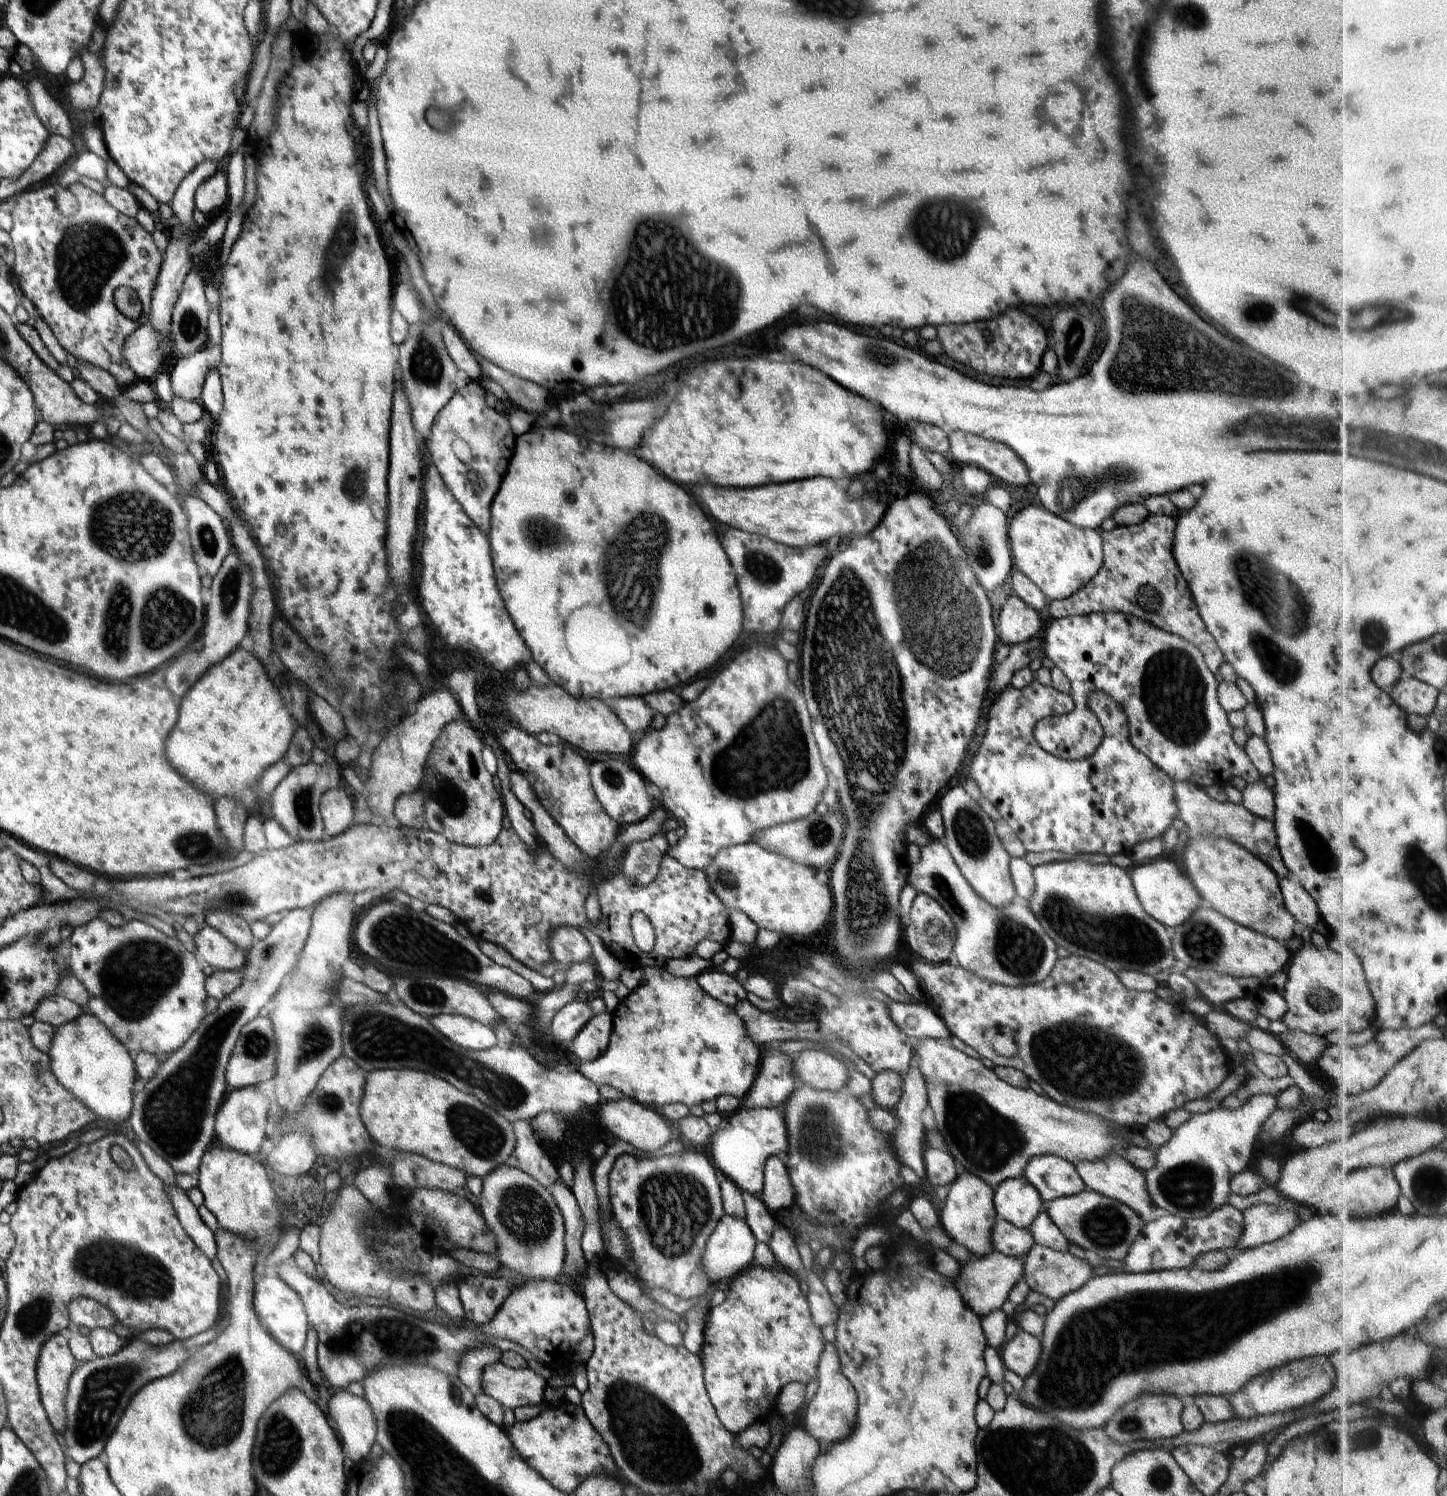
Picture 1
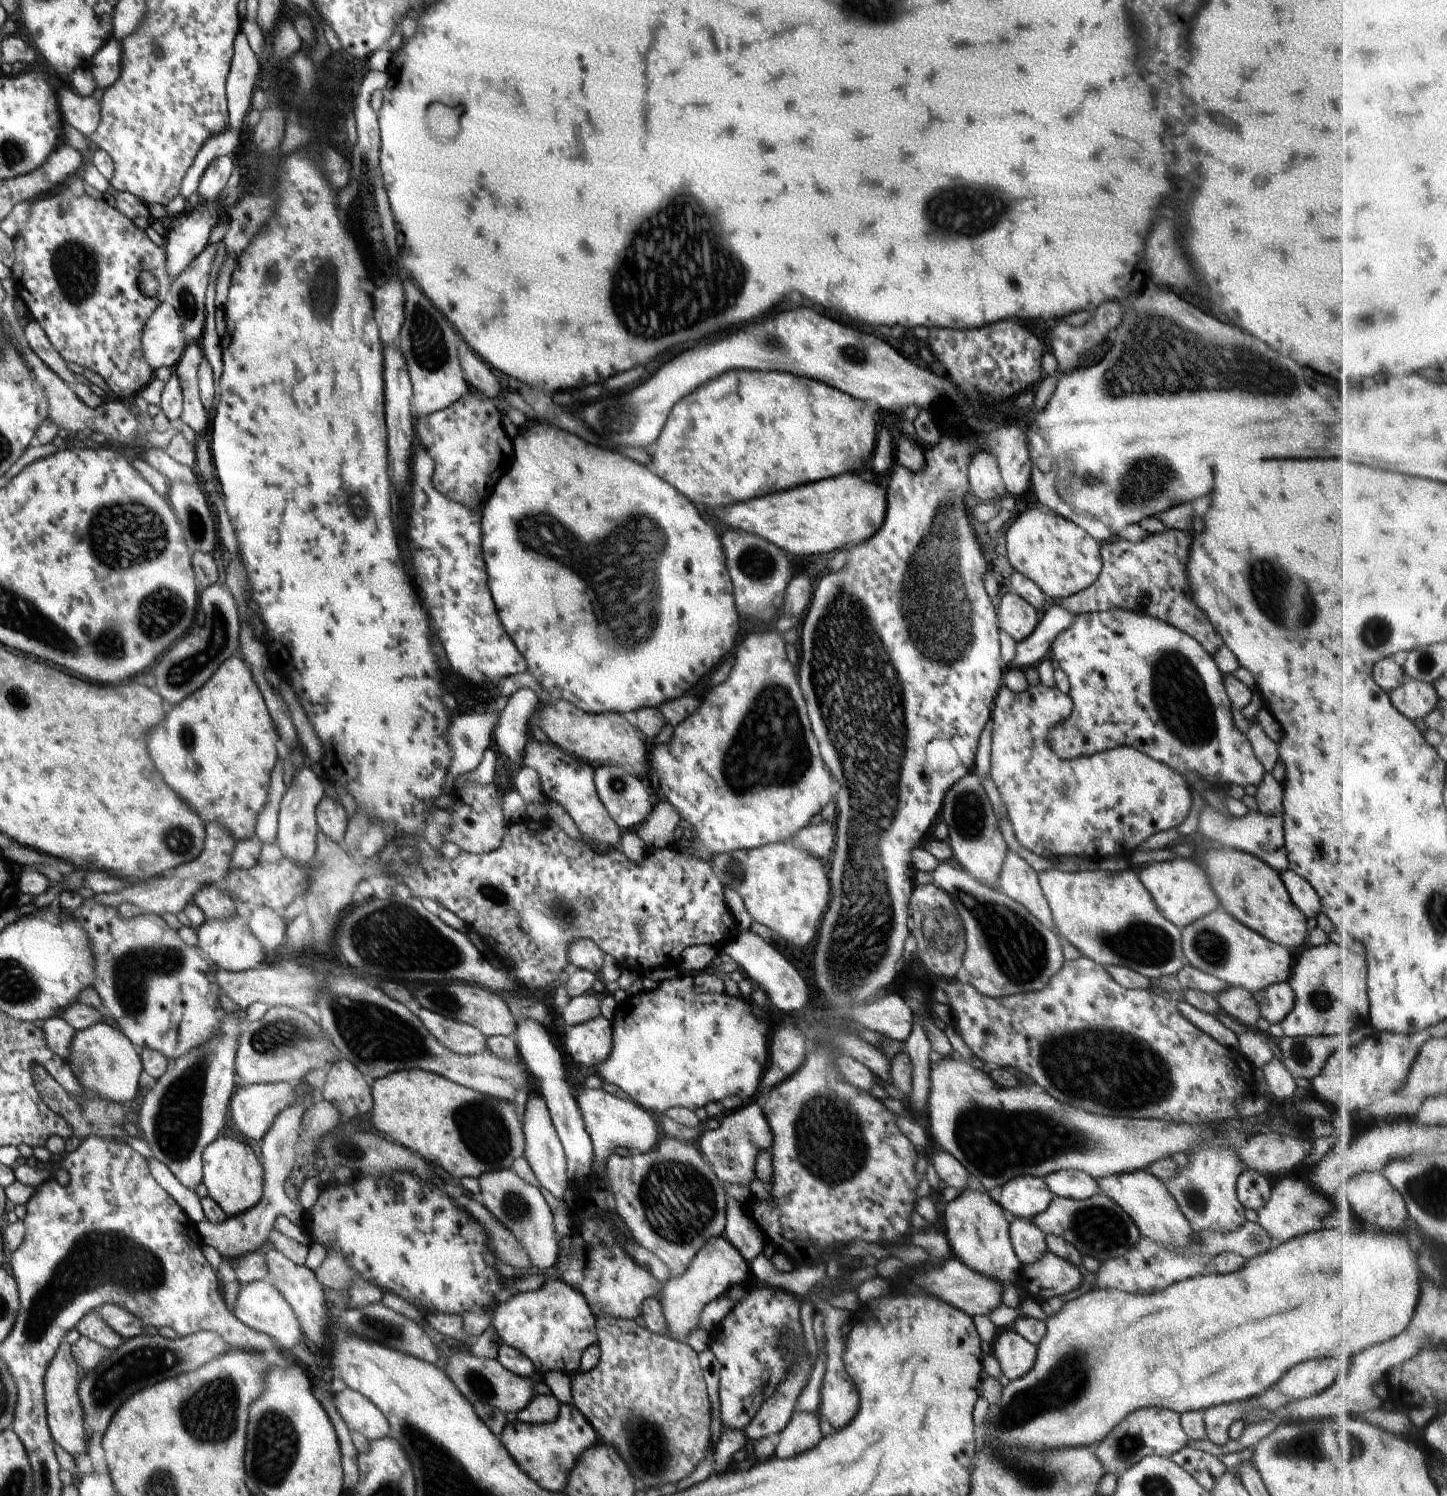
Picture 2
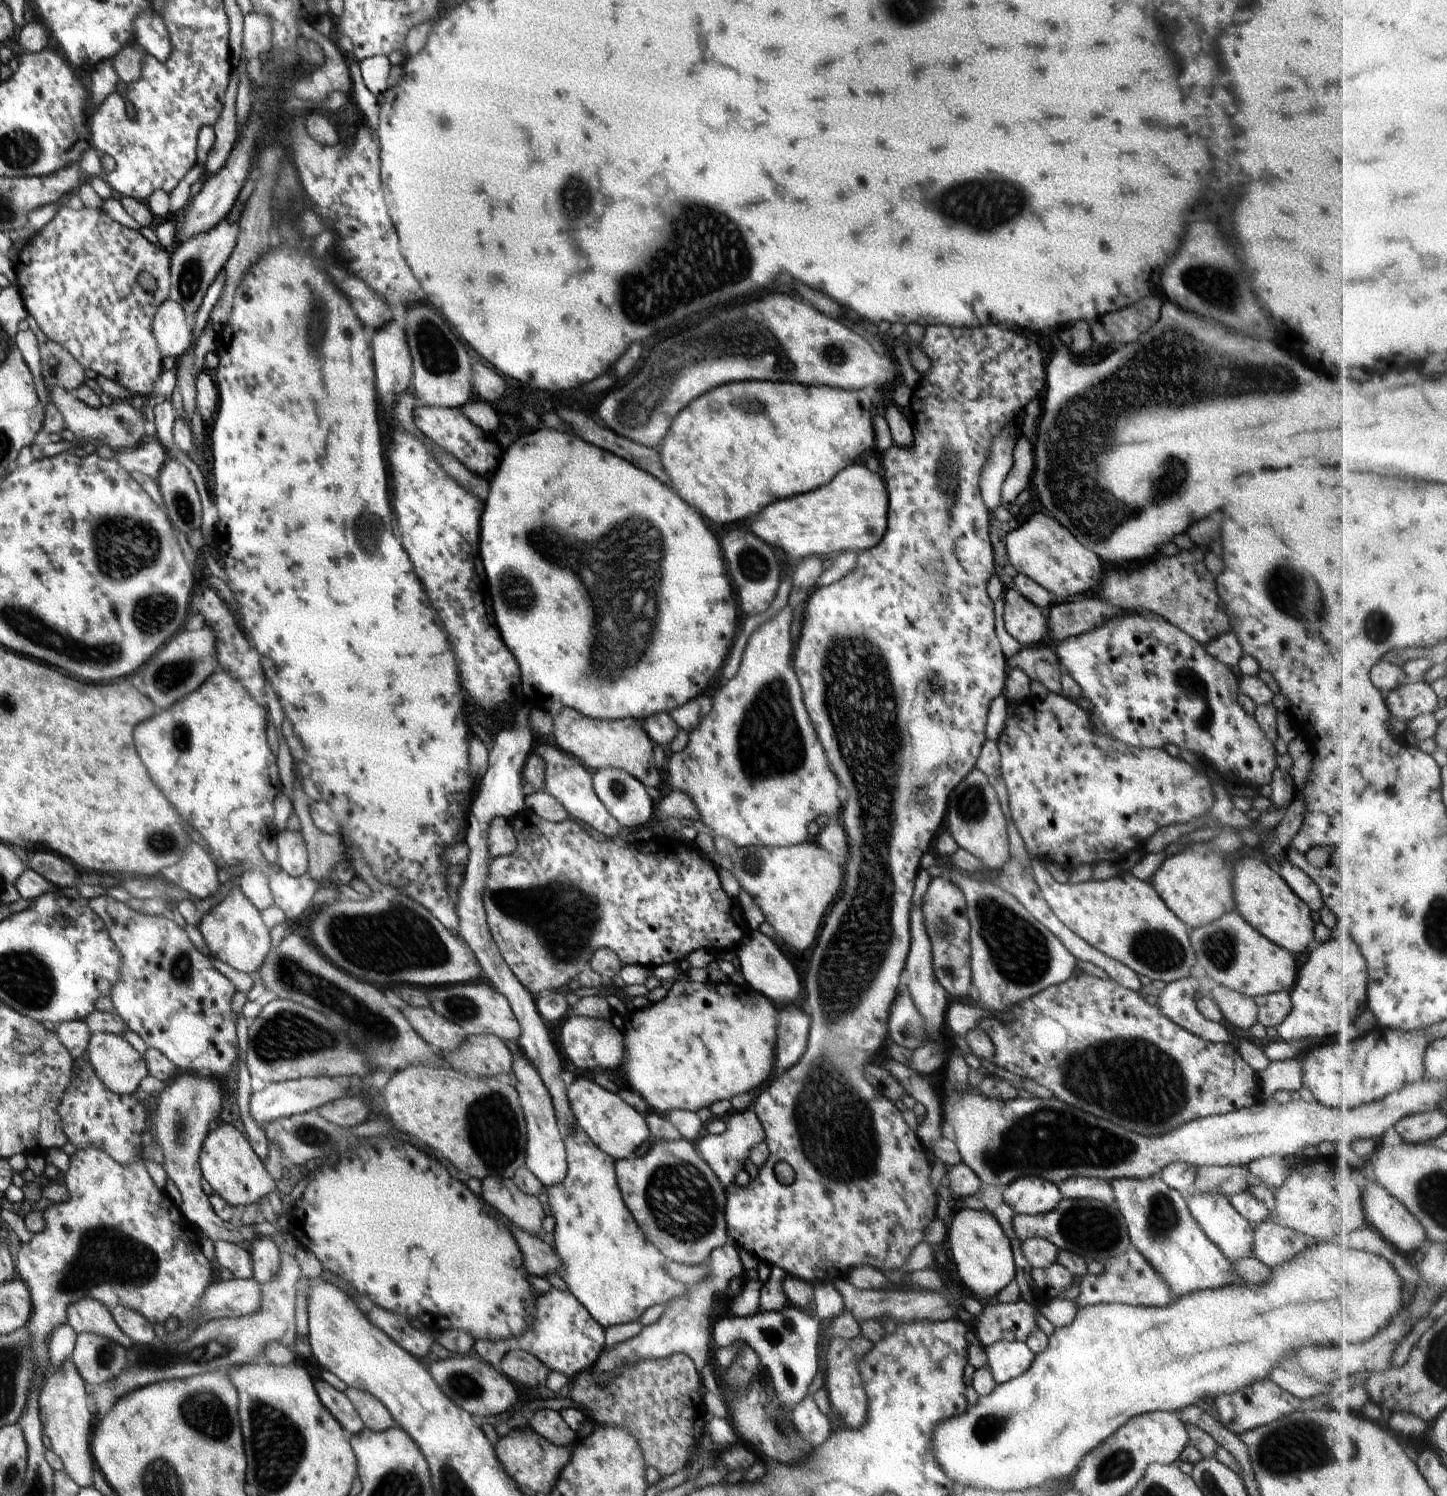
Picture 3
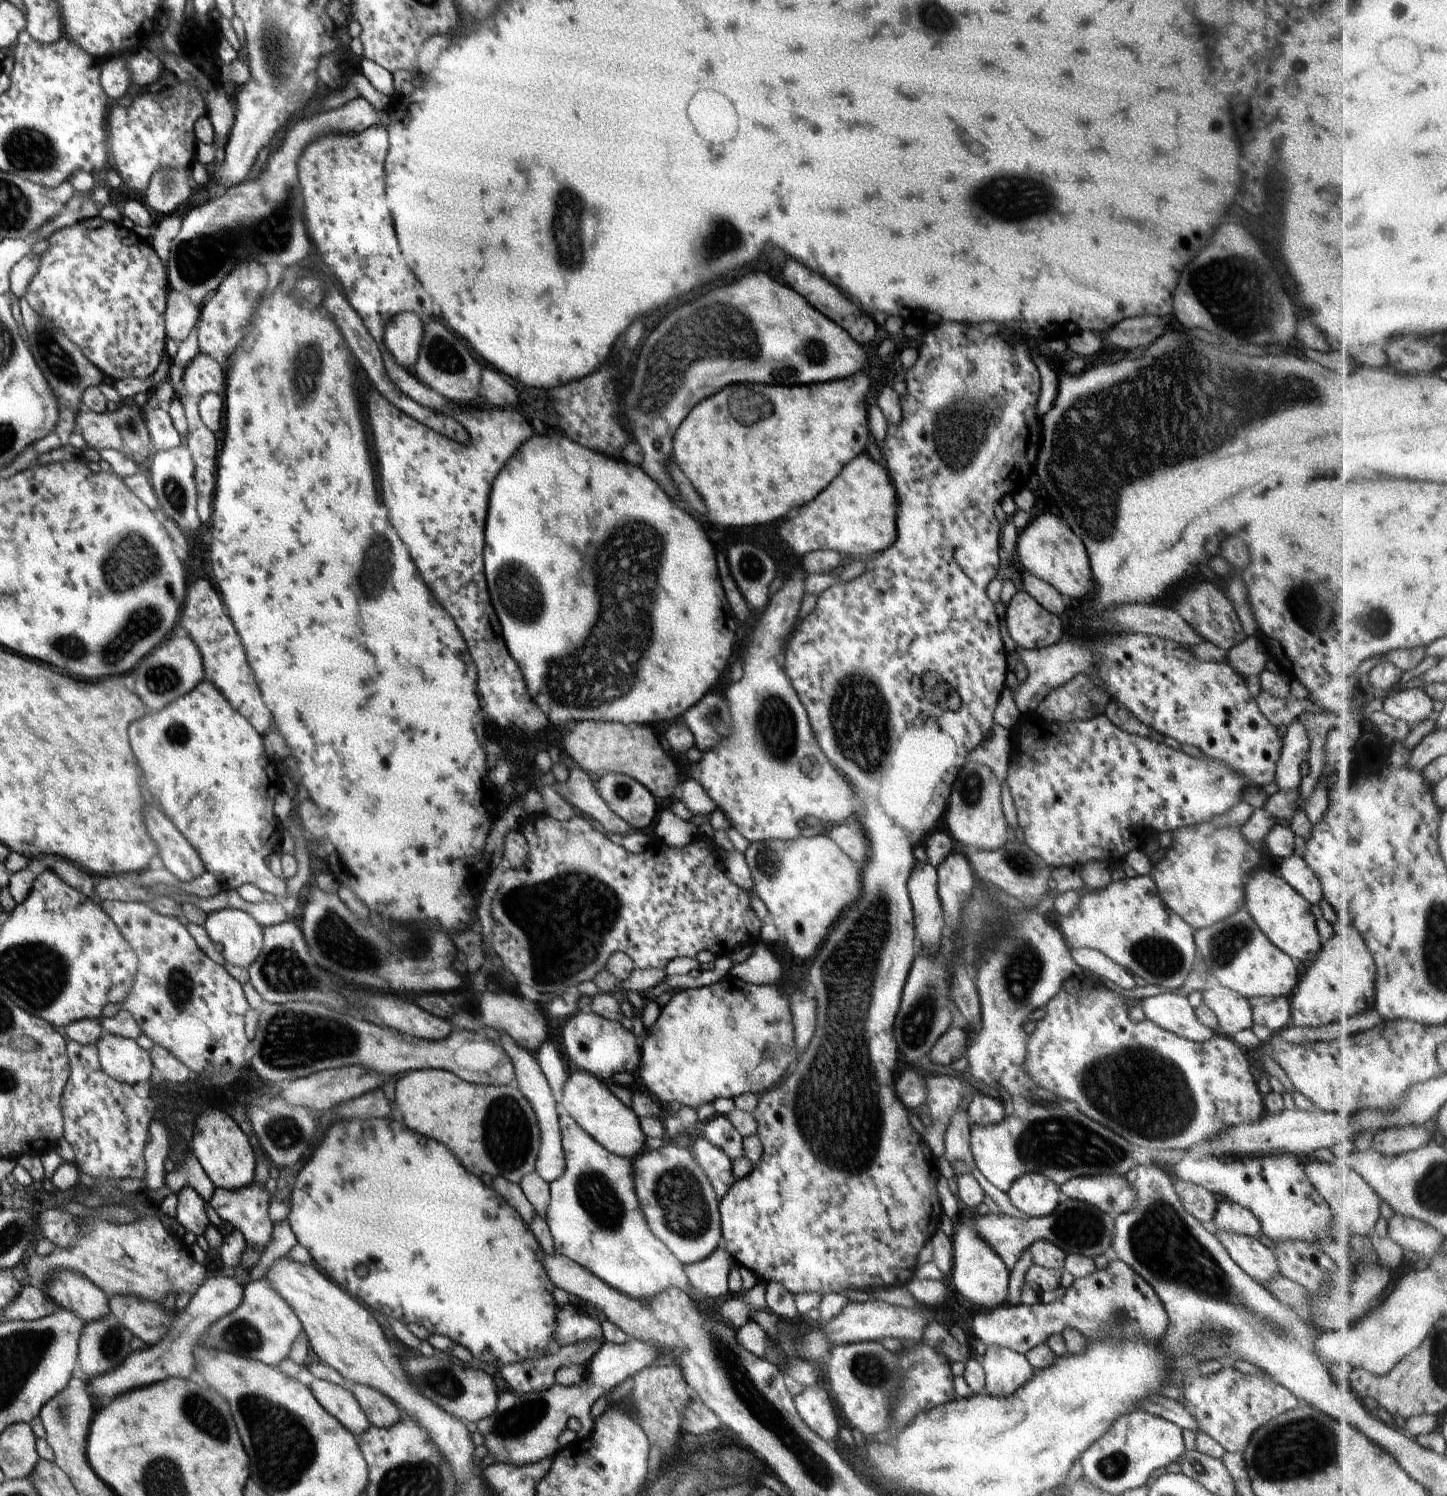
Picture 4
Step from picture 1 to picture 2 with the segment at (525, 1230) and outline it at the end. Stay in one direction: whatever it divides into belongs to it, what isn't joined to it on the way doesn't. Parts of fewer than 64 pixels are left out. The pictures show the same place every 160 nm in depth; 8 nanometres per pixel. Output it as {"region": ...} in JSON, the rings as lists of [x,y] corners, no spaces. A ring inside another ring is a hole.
{"region":[[[511,1168],[481,1174],[478,1178],[482,1205],[488,1209],[508,1232],[518,1239],[538,1270],[552,1272],[560,1254],[558,1240],[554,1236],[554,1224],[550,1206],[538,1190],[525,1183]]]}

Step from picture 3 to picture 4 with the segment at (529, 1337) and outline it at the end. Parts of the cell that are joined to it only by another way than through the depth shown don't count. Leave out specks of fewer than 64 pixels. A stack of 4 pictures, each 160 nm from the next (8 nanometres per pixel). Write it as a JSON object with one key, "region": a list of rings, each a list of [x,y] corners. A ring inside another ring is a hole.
{"region":[[[570,1302],[559,1306],[557,1313],[557,1336],[555,1350],[587,1338],[601,1339],[601,1323],[576,1309]]]}

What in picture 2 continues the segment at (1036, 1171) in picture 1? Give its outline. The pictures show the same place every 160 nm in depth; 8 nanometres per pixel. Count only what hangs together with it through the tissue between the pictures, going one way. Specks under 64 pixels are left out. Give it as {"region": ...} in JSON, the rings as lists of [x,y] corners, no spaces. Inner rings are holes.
{"region":[[[1068,1169],[1043,1177],[1053,1195],[1083,1201],[1101,1192],[1098,1183],[1085,1172]]]}

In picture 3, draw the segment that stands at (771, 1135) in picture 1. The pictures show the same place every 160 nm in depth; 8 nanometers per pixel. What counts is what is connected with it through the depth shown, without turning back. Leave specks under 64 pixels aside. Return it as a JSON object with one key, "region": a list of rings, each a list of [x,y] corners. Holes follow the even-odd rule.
{"region":[[[752,1111],[732,1112],[726,1116],[727,1129],[721,1135],[708,1133],[698,1140],[697,1153],[711,1168],[711,1171],[718,1177],[721,1185],[726,1188],[735,1182],[735,1176],[743,1168],[743,1162],[749,1158],[752,1147],[758,1143],[764,1143],[765,1130],[758,1120],[756,1113]]]}

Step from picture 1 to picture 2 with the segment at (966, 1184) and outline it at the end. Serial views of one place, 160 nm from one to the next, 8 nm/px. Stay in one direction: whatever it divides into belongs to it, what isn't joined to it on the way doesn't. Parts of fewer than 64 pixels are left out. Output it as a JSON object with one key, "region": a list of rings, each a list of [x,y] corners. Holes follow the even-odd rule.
{"region":[[[961,1191],[953,1201],[946,1204],[940,1219],[944,1220],[942,1231],[958,1260],[981,1275],[993,1278],[1000,1284],[1017,1283],[1021,1280],[1022,1264],[1014,1252],[1009,1223],[1003,1208],[986,1193]]]}

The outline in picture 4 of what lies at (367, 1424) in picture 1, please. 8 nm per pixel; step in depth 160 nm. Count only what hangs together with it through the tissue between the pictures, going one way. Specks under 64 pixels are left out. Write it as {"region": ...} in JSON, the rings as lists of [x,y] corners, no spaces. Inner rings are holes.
{"region":[[[355,1383],[350,1392],[372,1425],[387,1429],[401,1420],[401,1410],[380,1391]]]}

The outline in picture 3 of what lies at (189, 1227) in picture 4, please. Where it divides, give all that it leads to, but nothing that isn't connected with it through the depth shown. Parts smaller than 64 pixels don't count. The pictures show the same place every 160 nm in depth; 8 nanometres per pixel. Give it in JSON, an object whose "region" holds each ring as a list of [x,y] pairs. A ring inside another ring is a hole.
{"region":[[[180,1072],[178,1079],[167,1084],[160,1098],[157,1098],[156,1111],[154,1115],[149,1115],[149,1129],[153,1133],[154,1140],[164,1152],[163,1169],[180,1191],[182,1204],[178,1208],[186,1220],[213,1242],[217,1240],[225,1240],[234,1244],[240,1244],[244,1240],[252,1242],[258,1238],[258,1233],[254,1230],[255,1223],[243,1225],[230,1221],[224,1222],[212,1210],[209,1196],[202,1191],[200,1186],[200,1180],[203,1177],[199,1163],[200,1149],[208,1131],[218,1121],[221,1111],[222,1096],[216,1079],[208,1074]]]}

